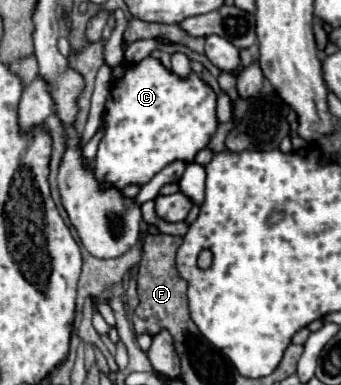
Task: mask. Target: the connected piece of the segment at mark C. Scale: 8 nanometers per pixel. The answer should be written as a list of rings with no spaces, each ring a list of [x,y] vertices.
[[[148,56],[138,64],[130,64],[122,80],[112,80],[102,120],[106,134],[94,162],[96,178],[116,188],[146,184],[170,162],[192,162],[196,152],[206,148],[218,126],[216,94],[200,76],[190,74],[188,80],[182,80]]]

